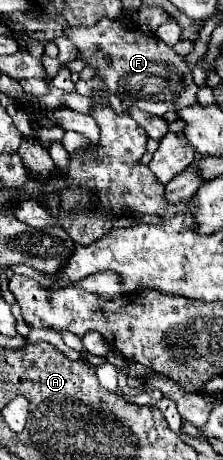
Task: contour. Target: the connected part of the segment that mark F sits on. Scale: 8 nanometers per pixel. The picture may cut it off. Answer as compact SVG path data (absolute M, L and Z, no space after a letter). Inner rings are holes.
M100 19L90 29L70 29L68 37L80 49L80 59L98 67L96 73L98 73L98 77L102 77L106 81L110 93L116 95L120 101L126 101L130 107L138 107L142 111L162 117L168 111L178 111L188 105L194 105L198 101L198 97L196 97L198 85L194 83L192 71L188 69L184 57L176 55L176 51L170 45L162 43L156 37L150 37L150 35L146 37L138 31L124 31L118 21L110 21L110 19ZM104 57L110 57L112 63L106 63Z

